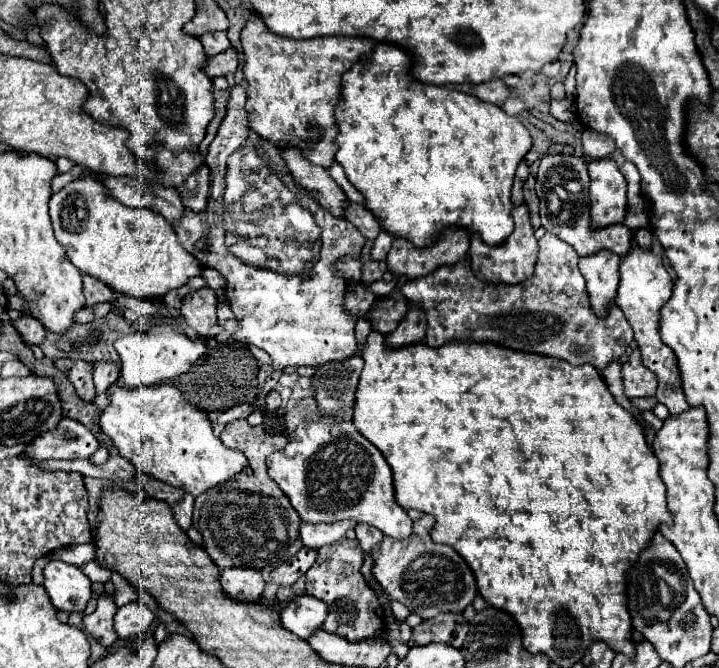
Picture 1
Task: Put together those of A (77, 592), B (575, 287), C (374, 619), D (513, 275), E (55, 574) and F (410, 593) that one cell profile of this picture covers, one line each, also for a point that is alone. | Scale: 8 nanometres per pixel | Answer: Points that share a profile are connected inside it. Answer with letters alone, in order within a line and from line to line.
A E
B
C
D
F

